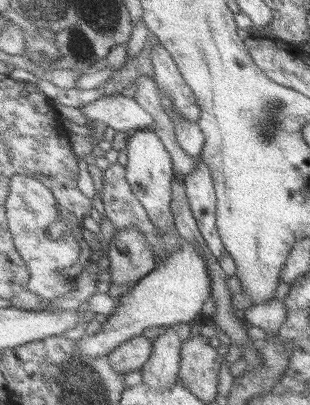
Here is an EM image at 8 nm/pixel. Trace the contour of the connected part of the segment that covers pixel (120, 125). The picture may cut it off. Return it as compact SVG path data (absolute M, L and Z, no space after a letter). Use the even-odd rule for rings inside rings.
M109 95L81 107L82 115L89 122L103 122L109 129L118 132L148 130L152 118L133 100L123 95Z

